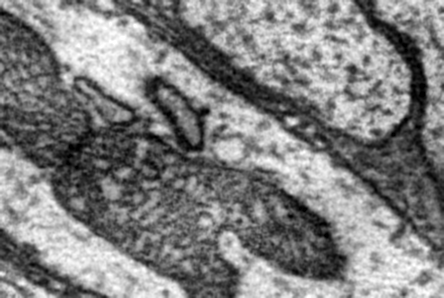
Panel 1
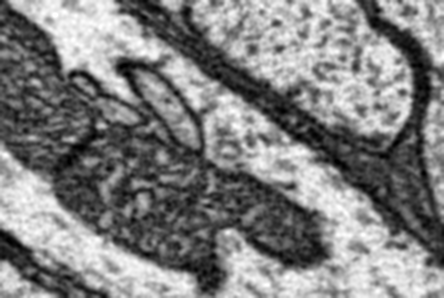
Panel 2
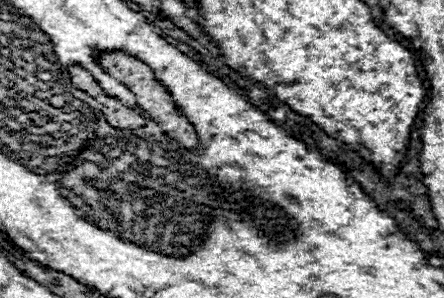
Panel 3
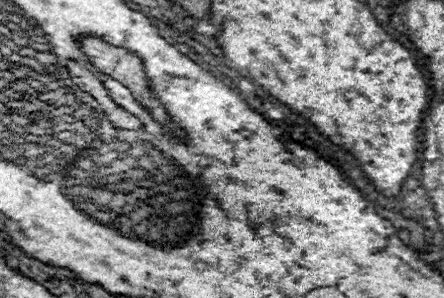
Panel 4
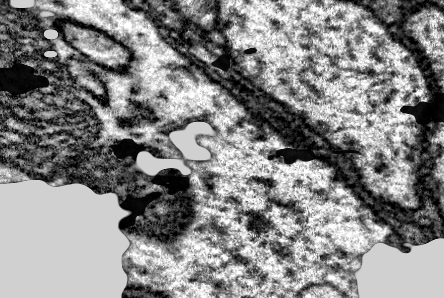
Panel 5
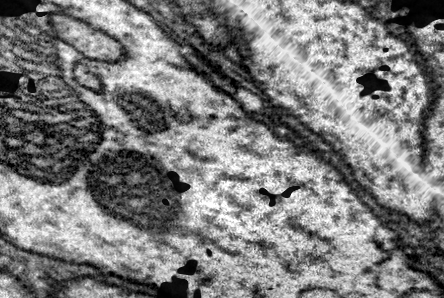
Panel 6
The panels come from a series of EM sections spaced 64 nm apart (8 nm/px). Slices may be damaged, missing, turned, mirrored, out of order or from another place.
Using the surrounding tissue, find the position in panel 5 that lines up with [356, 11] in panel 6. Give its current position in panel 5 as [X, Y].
[360, 15]

